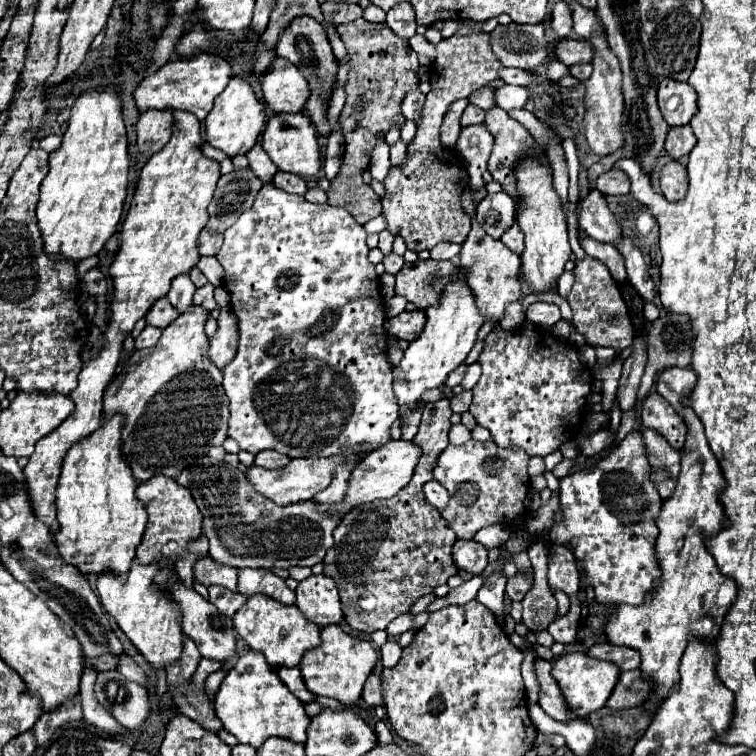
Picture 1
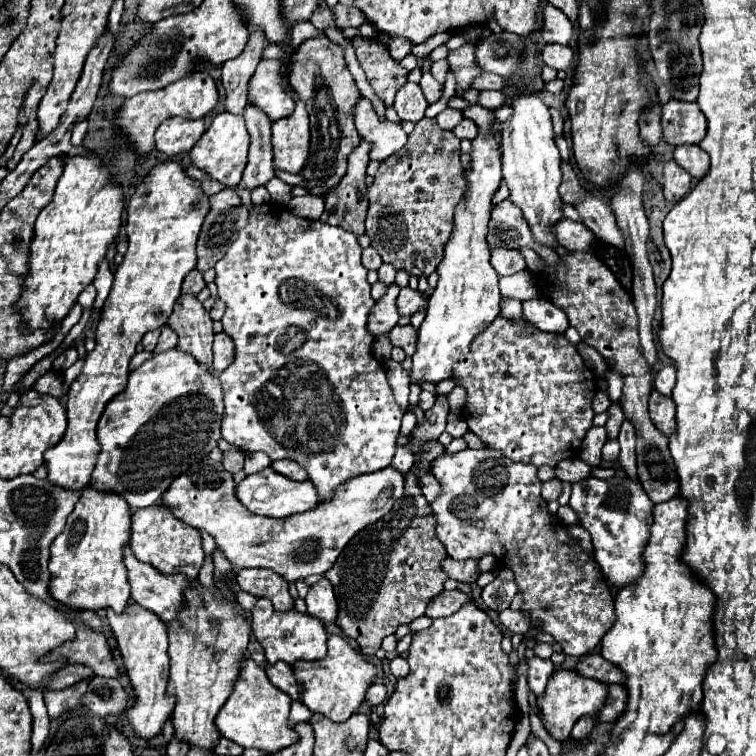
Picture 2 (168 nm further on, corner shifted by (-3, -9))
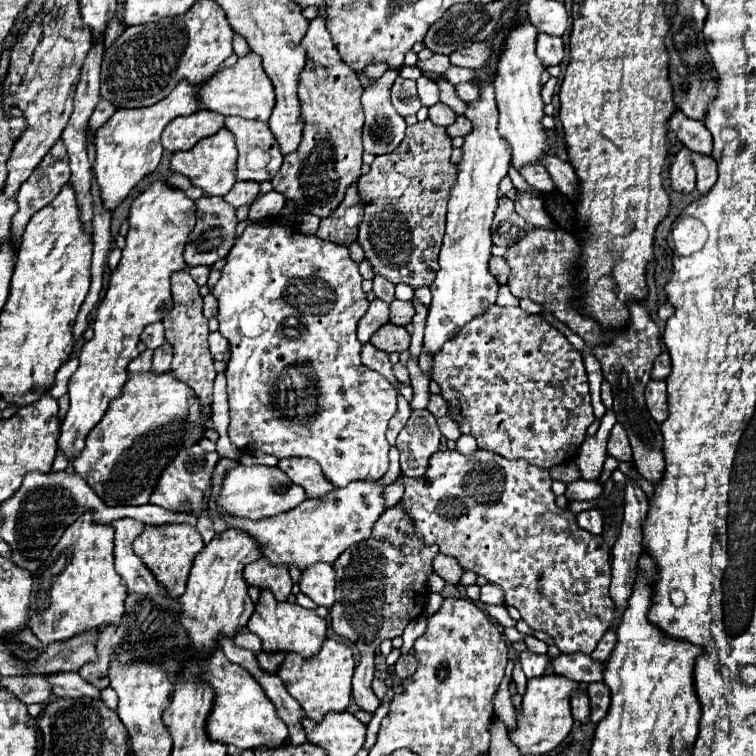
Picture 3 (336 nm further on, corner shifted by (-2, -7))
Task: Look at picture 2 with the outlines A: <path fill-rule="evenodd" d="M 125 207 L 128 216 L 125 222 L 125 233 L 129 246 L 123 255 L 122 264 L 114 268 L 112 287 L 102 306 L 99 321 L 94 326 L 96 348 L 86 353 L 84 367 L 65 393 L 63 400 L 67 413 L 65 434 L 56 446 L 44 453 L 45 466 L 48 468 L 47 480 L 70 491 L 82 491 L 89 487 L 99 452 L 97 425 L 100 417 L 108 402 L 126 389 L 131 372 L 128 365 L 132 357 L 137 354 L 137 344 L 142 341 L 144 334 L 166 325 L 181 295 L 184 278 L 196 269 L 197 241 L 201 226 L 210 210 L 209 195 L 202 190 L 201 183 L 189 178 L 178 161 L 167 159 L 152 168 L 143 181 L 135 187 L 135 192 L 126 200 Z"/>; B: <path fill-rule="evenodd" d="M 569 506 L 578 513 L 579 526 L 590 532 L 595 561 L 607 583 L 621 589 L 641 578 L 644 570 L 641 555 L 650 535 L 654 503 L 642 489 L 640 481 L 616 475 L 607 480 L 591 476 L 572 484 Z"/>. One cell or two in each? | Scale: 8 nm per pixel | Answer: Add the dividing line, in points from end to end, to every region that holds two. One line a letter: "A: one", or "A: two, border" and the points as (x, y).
A: one
B: one

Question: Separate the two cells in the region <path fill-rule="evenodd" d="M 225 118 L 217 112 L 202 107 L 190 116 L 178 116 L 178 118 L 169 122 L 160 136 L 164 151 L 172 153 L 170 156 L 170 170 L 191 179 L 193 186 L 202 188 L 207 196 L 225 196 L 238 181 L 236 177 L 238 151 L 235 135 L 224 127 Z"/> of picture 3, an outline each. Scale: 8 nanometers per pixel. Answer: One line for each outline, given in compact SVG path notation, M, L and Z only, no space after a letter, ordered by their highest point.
M201 108L190 116L178 116L169 122L160 136L164 151L188 151L203 138L213 136L225 125L225 116Z
M223 127L213 136L199 140L191 150L172 153L170 170L191 179L193 186L202 188L207 196L225 196L238 181L236 177L237 159L235 135Z

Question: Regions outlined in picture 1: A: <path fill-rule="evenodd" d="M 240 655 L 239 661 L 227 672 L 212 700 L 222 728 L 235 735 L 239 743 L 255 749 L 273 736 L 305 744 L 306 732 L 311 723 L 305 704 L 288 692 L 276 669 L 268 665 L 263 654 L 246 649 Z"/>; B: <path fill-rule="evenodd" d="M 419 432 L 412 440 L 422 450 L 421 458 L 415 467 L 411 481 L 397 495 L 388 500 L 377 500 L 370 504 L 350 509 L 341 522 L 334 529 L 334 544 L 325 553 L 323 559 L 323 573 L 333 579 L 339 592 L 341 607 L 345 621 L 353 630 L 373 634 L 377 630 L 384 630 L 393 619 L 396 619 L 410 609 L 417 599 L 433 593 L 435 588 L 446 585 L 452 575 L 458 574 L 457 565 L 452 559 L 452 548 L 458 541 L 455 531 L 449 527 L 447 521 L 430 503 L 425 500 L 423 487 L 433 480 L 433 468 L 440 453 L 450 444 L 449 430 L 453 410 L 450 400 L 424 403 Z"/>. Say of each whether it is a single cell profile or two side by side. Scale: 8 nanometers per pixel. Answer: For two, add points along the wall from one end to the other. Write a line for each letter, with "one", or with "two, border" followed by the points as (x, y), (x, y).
A: one
B: one

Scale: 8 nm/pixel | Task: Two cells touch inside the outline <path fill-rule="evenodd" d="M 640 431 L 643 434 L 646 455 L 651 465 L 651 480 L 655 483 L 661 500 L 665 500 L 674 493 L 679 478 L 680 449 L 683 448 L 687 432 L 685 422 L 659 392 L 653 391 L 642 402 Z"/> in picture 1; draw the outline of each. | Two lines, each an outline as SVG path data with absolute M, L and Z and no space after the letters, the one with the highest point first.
M657 391L650 392L642 402L641 426L661 433L676 451L683 448L687 432L685 422Z
M642 426L640 431L651 465L651 480L655 483L661 500L665 500L675 491L680 472L681 453L673 449L661 433Z

